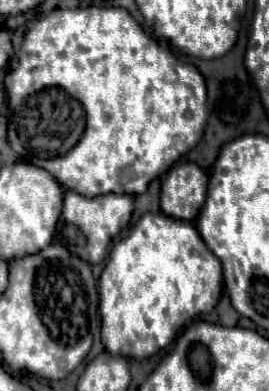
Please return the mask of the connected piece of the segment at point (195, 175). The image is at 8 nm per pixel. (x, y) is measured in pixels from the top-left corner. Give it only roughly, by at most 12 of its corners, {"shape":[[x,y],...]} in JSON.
{"shape":[[178,163],[162,181],[160,207],[194,221],[206,201],[208,175]]}

